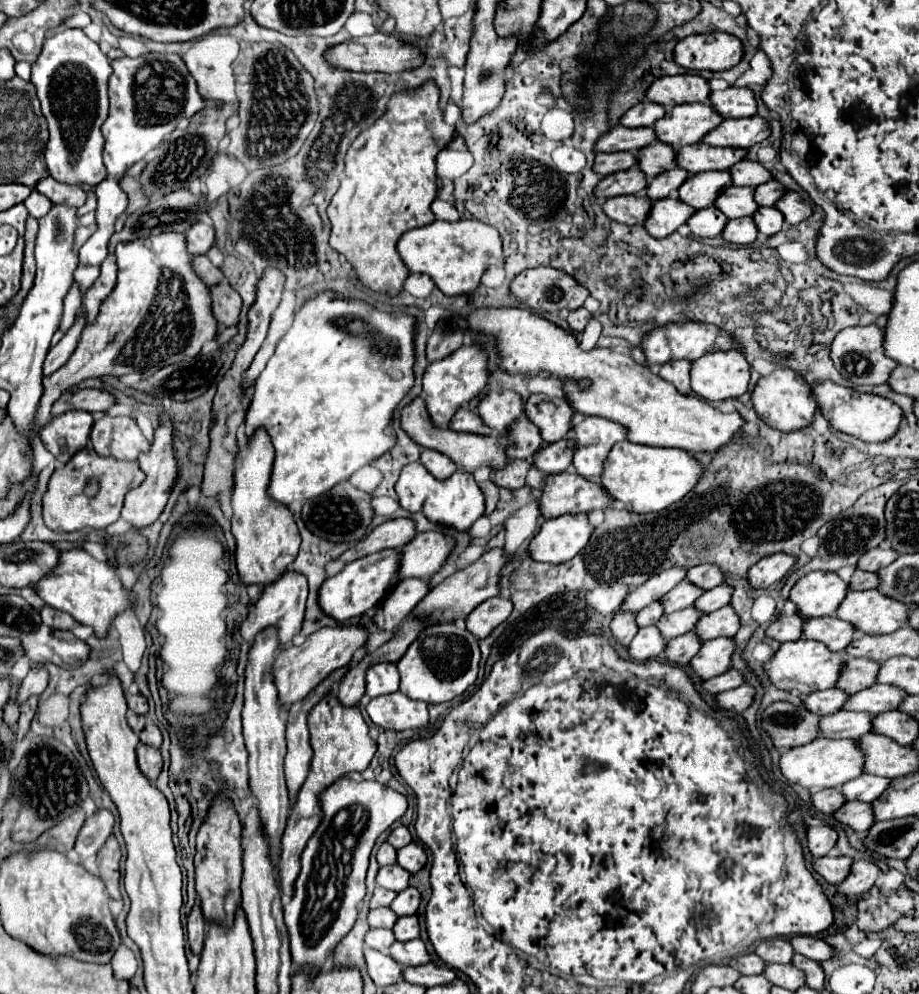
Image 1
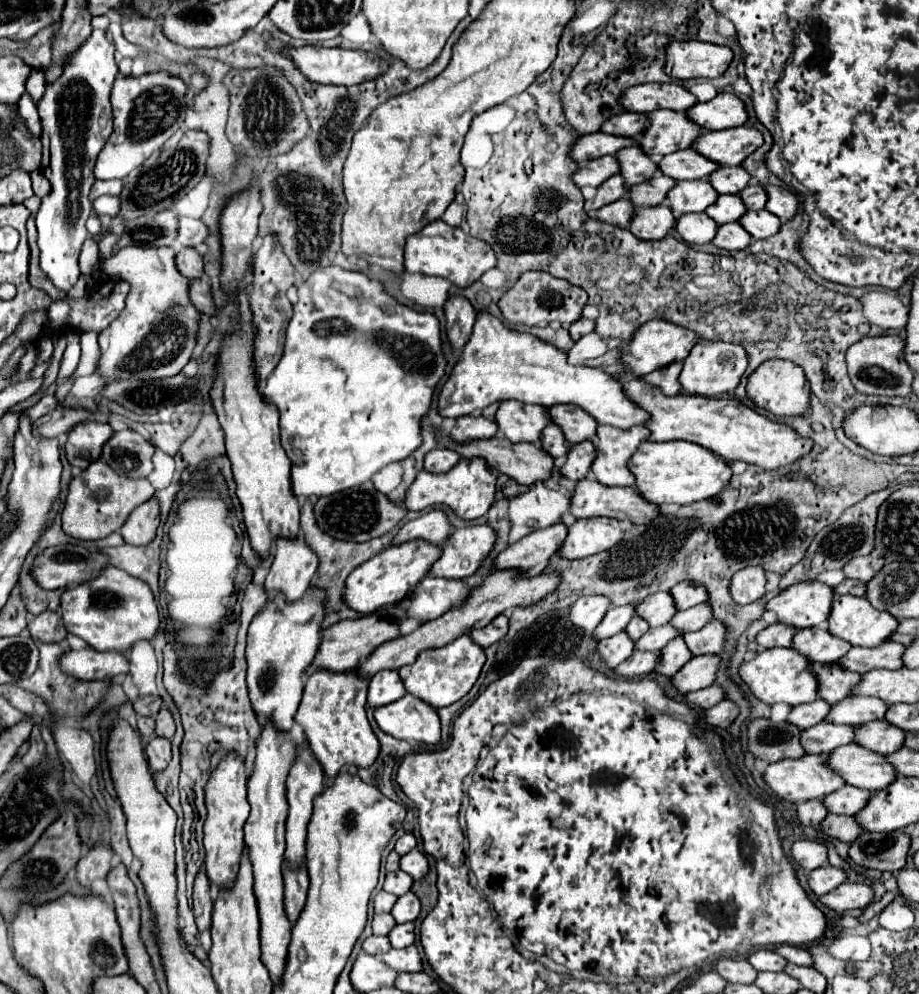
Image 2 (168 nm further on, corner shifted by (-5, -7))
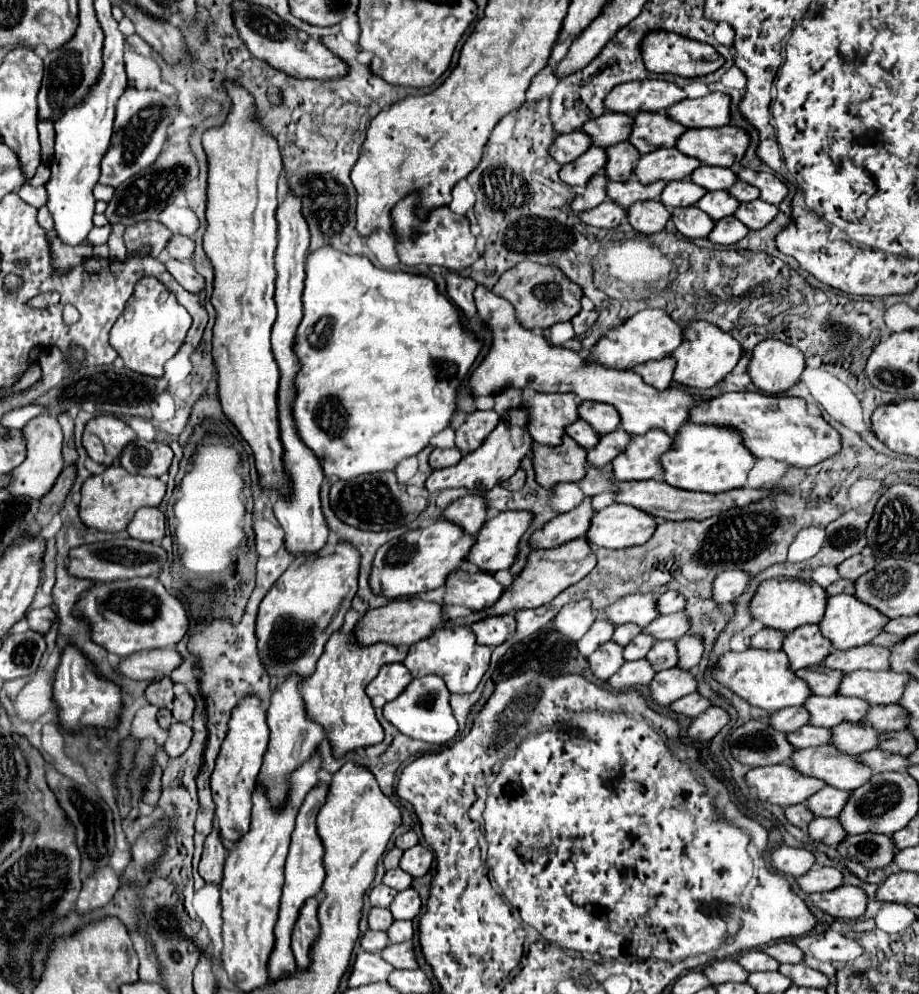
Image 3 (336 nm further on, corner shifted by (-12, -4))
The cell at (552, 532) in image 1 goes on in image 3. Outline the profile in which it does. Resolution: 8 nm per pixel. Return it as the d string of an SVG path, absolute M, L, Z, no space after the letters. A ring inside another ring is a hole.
M614 503L602 511L596 511L586 537L598 547L624 549L646 543L654 535L656 525L658 521L654 515L632 505Z

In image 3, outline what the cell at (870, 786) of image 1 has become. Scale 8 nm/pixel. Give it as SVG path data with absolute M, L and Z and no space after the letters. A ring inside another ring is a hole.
M824 787L822 791L814 793L806 801L806 805L814 813L814 817L836 817L844 807L846 797L848 791L836 791L834 787Z

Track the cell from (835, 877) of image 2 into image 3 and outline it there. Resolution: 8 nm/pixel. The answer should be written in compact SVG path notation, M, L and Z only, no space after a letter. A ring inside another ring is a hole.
M812 867L808 873L798 877L796 883L804 893L832 891L842 885L842 873L836 867Z

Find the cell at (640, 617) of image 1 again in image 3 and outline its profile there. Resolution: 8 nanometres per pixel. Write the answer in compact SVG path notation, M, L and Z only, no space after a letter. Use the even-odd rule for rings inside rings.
M626 623L626 625L618 625L614 629L614 635L612 635L612 641L616 641L618 645L626 645L630 643L630 639L634 639L642 629L638 625L632 625L632 623Z

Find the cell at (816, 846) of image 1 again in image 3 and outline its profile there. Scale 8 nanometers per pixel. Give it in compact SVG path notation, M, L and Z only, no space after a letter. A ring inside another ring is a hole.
M778 847L772 857L770 857L770 865L772 869L776 869L782 875L792 875L792 877L800 877L804 875L812 865L814 865L814 855L806 849L796 849L796 847Z

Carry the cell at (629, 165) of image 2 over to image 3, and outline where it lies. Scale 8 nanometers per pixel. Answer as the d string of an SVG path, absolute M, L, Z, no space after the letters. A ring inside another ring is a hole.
M622 141L614 147L606 147L606 167L604 175L608 181L622 181L630 179L634 165L638 163L640 153L632 147L630 141Z

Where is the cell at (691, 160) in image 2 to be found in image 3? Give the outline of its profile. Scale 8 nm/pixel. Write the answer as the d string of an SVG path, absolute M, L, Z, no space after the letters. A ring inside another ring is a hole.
M676 147L672 149L658 149L650 155L642 155L638 165L634 167L634 175L640 183L648 185L654 181L680 181L686 179L696 167L700 165L698 159L686 157Z

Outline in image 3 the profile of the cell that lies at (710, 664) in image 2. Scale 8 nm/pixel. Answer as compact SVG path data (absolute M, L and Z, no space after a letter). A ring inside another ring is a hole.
M676 667L656 673L650 683L650 699L660 707L668 707L676 699L694 691L696 691L694 675L690 671Z

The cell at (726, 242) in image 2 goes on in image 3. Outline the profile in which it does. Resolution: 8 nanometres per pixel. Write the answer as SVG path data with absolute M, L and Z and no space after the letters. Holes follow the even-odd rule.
M730 217L730 219L720 219L714 223L714 229L710 231L708 239L714 245L722 245L722 247L730 247L736 245L740 239L744 239L748 235L748 227L744 223L740 223L738 219Z

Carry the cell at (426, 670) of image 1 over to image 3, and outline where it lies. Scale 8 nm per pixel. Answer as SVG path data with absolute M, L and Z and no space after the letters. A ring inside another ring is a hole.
M464 625L438 627L432 633L432 637L422 639L410 647L404 665L410 669L410 673L414 677L424 677L424 675L432 675L432 673L440 675L452 693L472 693L478 687L478 683L482 681L484 673L488 671L490 647L478 645L474 633Z

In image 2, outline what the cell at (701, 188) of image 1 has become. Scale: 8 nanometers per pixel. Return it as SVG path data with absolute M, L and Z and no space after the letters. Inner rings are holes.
M691 180L691 182L677 182L667 198L669 198L669 208L673 210L675 218L681 214L691 214L691 212L705 212L707 206L711 206L717 200L717 192L711 186L711 182L705 180Z

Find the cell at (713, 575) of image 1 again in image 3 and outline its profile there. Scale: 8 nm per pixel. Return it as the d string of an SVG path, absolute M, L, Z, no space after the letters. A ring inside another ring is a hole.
M666 591L658 597L658 613L660 615L670 615L676 611L684 609L684 597L678 595L676 591Z

